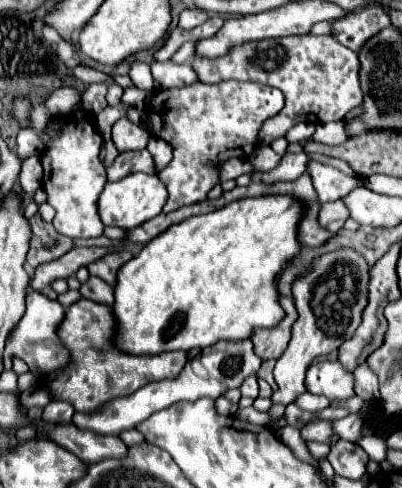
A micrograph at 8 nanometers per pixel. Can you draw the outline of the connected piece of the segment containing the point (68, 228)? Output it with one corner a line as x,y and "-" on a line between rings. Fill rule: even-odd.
66,118
60,138
50,142
46,156
42,156
42,186
48,192
48,204
56,210
52,224
60,234
70,238
94,238
104,232
102,220
98,218
98,198
106,184
106,170
98,160
102,136
98,134
96,124
84,120
88,118

